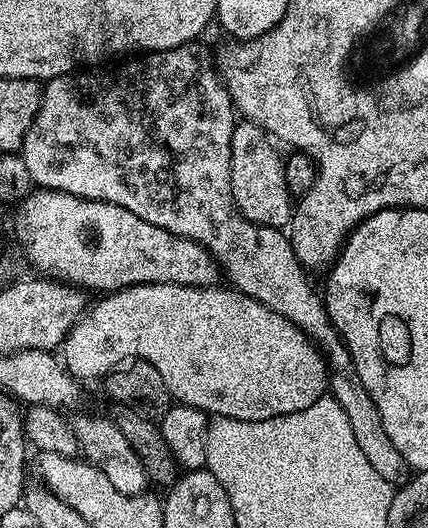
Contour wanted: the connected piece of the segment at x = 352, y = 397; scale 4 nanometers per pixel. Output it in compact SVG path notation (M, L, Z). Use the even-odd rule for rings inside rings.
M195 41L180 45L176 49L151 51L143 54L141 57L138 57L142 59L138 59L134 63L134 79L121 79L118 75L82 75L86 73L71 73L49 80L42 87L42 104L32 121L32 125L28 129L28 133L24 137L20 152L25 165L28 165L28 171L31 173L31 181L34 185L47 191L63 191L81 199L91 199L92 201L104 201L112 205L120 205L124 209L136 213L136 217L148 221L148 225L156 225L160 229L168 229L168 233L179 235L180 237L199 243L217 261L219 268L224 272L225 278L227 275L231 279L229 282L237 290L244 292L246 295L250 295L256 301L260 301L268 309L280 313L280 317L292 321L292 325L296 325L301 329L306 334L307 339L317 346L318 350L322 353L322 358L326 360L328 393L340 403L340 409L348 417L348 425L356 437L356 445L360 445L360 449L364 453L364 458L372 464L372 469L376 469L376 473L380 473L380 477L384 477L384 481L388 481L392 485L401 484L408 475L408 468L404 457L400 453L400 449L396 449L396 445L392 445L388 433L384 433L384 423L380 421L376 403L372 401L368 389L364 389L364 381L360 381L360 373L356 373L356 369L352 365L352 357L348 353L346 344L342 342L342 336L339 335L334 324L331 323L330 315L326 312L323 300L319 296L318 299L314 296L314 291L310 288L309 281L306 280L306 274L308 274L307 268L304 266L303 260L296 257L294 246L291 245L287 232L277 227L256 225L241 215L237 207L234 206L232 185L230 184L230 146L232 145L232 133L234 132L236 122L234 102L230 99L230 94L226 92L226 85L222 82L218 74L215 56L212 54L212 51L209 51L206 47L201 47L200 44L201 42Z

